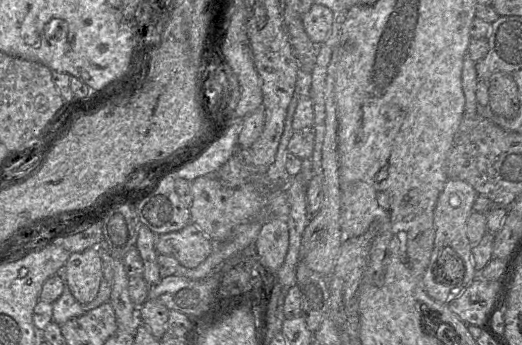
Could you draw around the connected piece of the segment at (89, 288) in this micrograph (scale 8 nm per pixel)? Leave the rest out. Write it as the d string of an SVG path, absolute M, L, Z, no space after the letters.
M100 248L70 253L65 264L66 278L72 296L80 304L91 303L97 296L103 277Z

